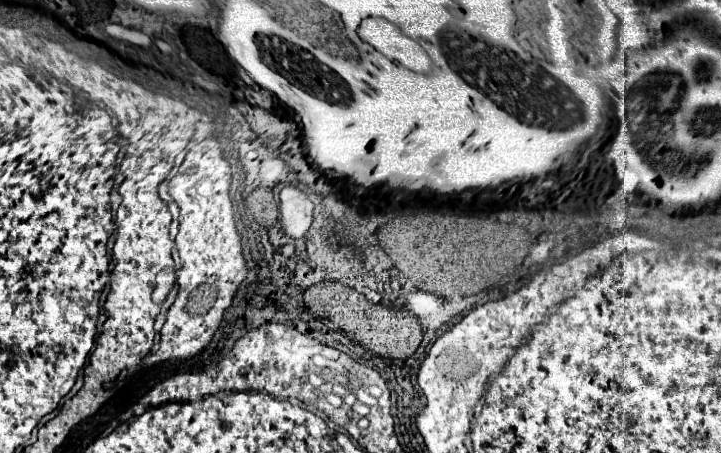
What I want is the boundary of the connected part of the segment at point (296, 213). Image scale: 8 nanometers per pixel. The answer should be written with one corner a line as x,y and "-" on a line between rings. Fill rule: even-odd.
296,187
280,191
280,223
282,231
292,239
302,239
312,225
312,201

